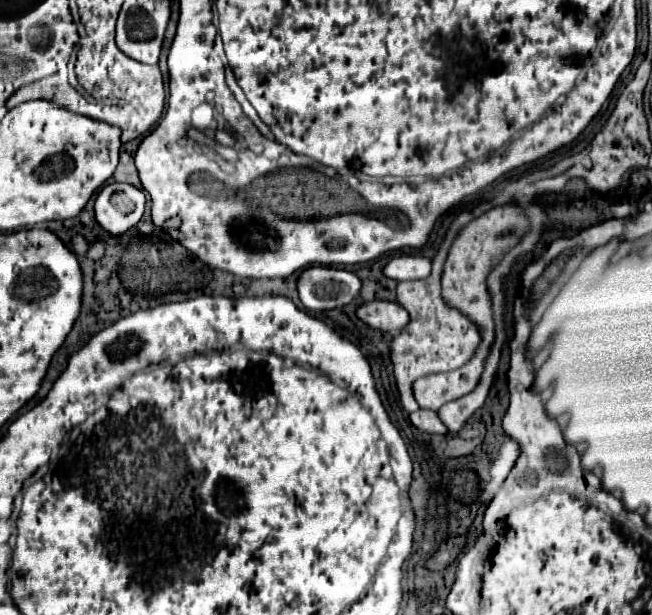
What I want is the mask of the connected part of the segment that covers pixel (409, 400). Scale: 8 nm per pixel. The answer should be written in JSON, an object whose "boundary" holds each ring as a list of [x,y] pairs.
{"boundary":[[[429,278],[415,282],[401,282],[397,286],[397,302],[409,312],[411,322],[405,326],[405,330],[393,336],[391,360],[395,364],[395,378],[401,404],[407,412],[413,412],[419,408],[411,390],[413,382],[419,380],[421,376],[449,372],[465,366],[473,358],[481,342],[481,332],[477,326],[473,326],[473,322],[469,322],[469,318],[465,318],[465,314],[445,304],[445,300],[441,298],[441,290],[429,290]]]}

